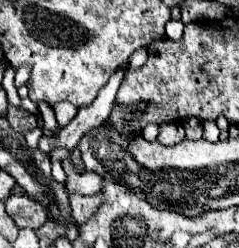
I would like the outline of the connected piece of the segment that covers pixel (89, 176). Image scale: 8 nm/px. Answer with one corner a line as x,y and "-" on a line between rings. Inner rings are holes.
68,159
63,160
63,168
66,173
66,192
68,196
72,194
82,194
82,196
92,196
92,194
98,194
102,190
102,176
95,172
85,171
82,174
78,174
72,167
71,162

